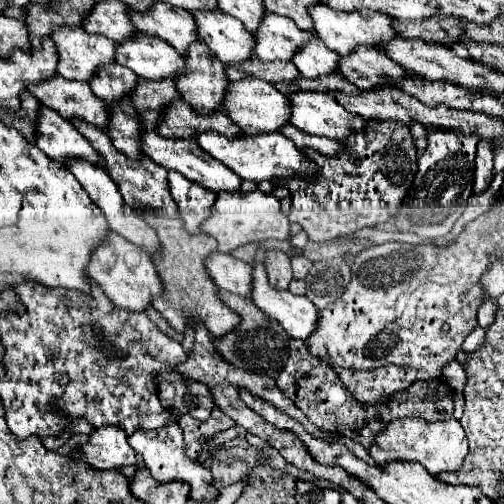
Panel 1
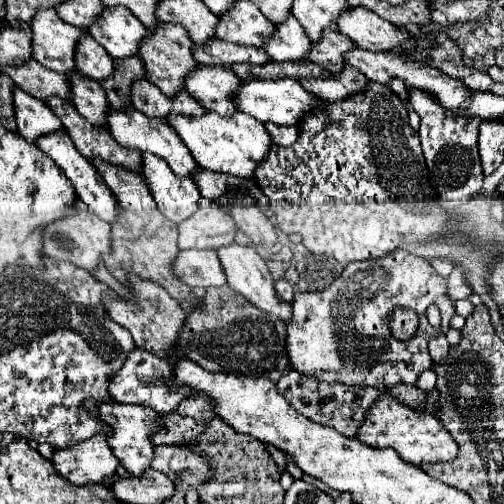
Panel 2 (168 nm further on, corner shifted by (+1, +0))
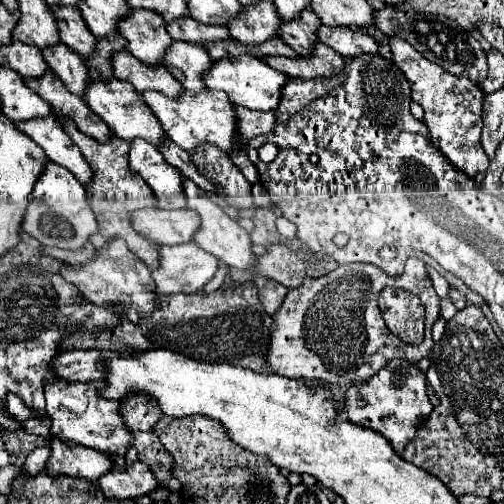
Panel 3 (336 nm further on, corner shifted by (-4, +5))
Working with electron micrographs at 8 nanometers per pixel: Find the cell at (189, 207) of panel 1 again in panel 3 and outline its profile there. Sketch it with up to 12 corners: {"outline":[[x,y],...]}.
{"outline":[[133,139],[129,165],[161,209],[187,207],[181,171]]}

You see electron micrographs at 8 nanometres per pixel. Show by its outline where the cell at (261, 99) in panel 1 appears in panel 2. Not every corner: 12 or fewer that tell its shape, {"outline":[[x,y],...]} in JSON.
{"outline":[[194,68],[186,92],[220,116],[236,112],[240,78],[230,68]]}

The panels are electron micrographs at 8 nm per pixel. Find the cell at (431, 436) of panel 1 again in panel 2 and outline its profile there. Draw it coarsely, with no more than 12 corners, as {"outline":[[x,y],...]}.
{"outline":[[382,392],[358,440],[404,462],[446,462],[458,444],[430,412]]}

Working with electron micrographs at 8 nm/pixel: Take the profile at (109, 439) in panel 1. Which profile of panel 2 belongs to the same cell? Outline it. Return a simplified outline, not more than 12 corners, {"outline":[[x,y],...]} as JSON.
{"outline":[[100,432],[54,448],[56,472],[72,484],[112,476],[120,460]]}

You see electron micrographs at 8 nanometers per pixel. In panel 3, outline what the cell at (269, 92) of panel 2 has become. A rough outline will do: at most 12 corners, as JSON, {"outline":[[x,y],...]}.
{"outline":[[255,57],[215,61],[207,87],[277,111],[289,75]]}

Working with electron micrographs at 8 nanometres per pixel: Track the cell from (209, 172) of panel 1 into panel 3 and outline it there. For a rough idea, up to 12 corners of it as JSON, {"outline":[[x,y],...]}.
{"outline":[[93,83],[85,101],[119,139],[167,141],[131,83]]}

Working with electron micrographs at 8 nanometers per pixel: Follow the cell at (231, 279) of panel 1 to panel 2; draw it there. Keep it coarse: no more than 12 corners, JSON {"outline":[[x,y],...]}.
{"outline":[[182,250],[172,272],[190,288],[226,284],[214,250]]}

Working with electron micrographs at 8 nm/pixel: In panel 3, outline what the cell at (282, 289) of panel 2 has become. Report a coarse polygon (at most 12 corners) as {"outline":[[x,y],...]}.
{"outline":[[277,281],[259,289],[269,315],[281,307],[289,289]]}

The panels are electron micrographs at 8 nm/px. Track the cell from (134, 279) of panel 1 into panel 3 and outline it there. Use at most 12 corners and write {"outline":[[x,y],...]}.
{"outline":[[57,163],[41,175],[23,231],[81,249],[97,233],[83,185]]}

